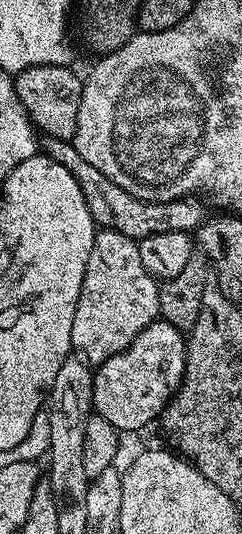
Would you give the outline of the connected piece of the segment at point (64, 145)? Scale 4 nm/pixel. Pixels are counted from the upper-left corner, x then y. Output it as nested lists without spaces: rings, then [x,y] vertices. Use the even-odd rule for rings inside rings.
[[[47,137],[43,141],[42,152],[54,162],[66,166],[70,174],[74,174],[78,182],[78,190],[82,190],[82,198],[86,198],[86,210],[90,210],[92,221],[100,228],[109,228],[118,234],[126,234],[126,238],[138,242],[142,238],[150,238],[150,234],[195,233],[206,219],[204,208],[196,201],[199,200],[196,198],[150,202],[146,198],[134,198],[134,194],[126,194],[126,190],[122,190],[118,182],[110,182],[110,178],[106,178],[102,170],[90,166],[90,162],[86,162],[86,158],[82,158],[82,154],[78,154],[76,147],[67,140]]]

